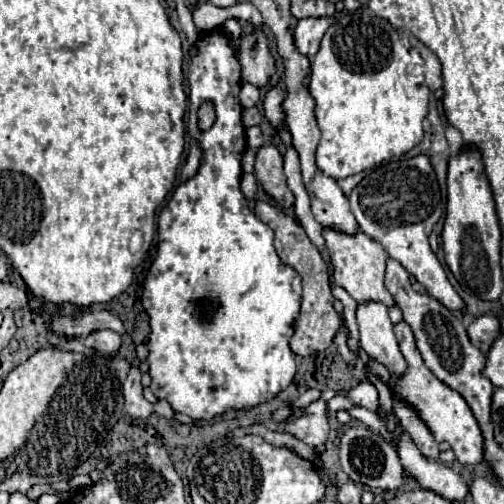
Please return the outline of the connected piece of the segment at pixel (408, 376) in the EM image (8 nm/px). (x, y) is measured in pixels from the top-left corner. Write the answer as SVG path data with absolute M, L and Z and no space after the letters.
M403 320L399 324L393 324L393 332L397 336L401 354L407 362L407 370L401 376L393 376L383 364L375 362L369 358L369 370L375 378L379 378L383 384L389 386L393 398L407 402L411 408L415 408L415 414L427 424L427 428L431 428L431 434L435 438L435 442L449 442L457 460L461 464L481 464L483 462L483 436L479 430L479 424L471 412L471 408L467 406L467 402L463 400L463 396L459 392L455 392L453 388L447 388L447 384L443 384L423 362L421 352L417 350L415 344L415 336L411 332L411 326Z

